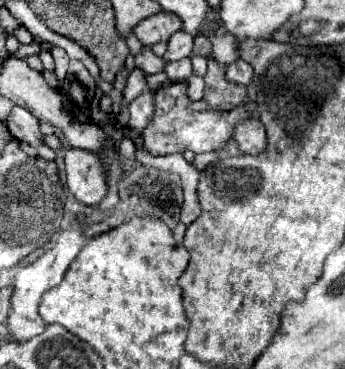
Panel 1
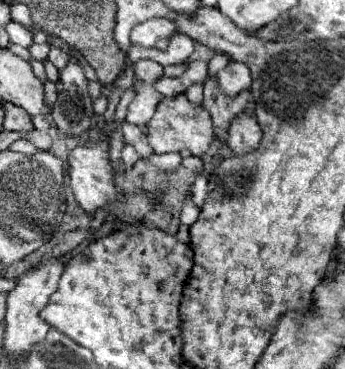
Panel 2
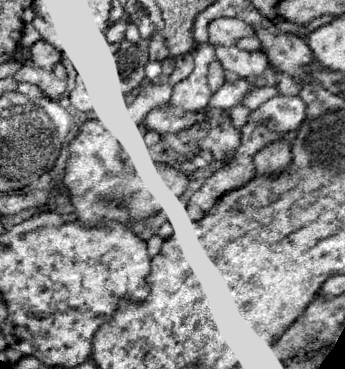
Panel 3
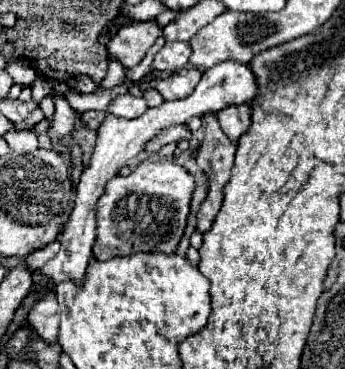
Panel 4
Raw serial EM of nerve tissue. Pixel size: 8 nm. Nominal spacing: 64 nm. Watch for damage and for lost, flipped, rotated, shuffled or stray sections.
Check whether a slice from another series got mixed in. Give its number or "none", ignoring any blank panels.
none

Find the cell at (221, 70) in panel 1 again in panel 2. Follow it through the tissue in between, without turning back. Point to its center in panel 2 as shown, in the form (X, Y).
(223, 108)

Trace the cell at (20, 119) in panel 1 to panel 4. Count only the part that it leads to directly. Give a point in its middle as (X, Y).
(0, 88)

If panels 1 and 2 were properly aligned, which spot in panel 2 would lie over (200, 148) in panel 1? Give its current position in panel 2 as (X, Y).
(200, 148)

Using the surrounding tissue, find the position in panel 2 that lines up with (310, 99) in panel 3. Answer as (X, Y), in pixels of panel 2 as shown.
(248, 58)

